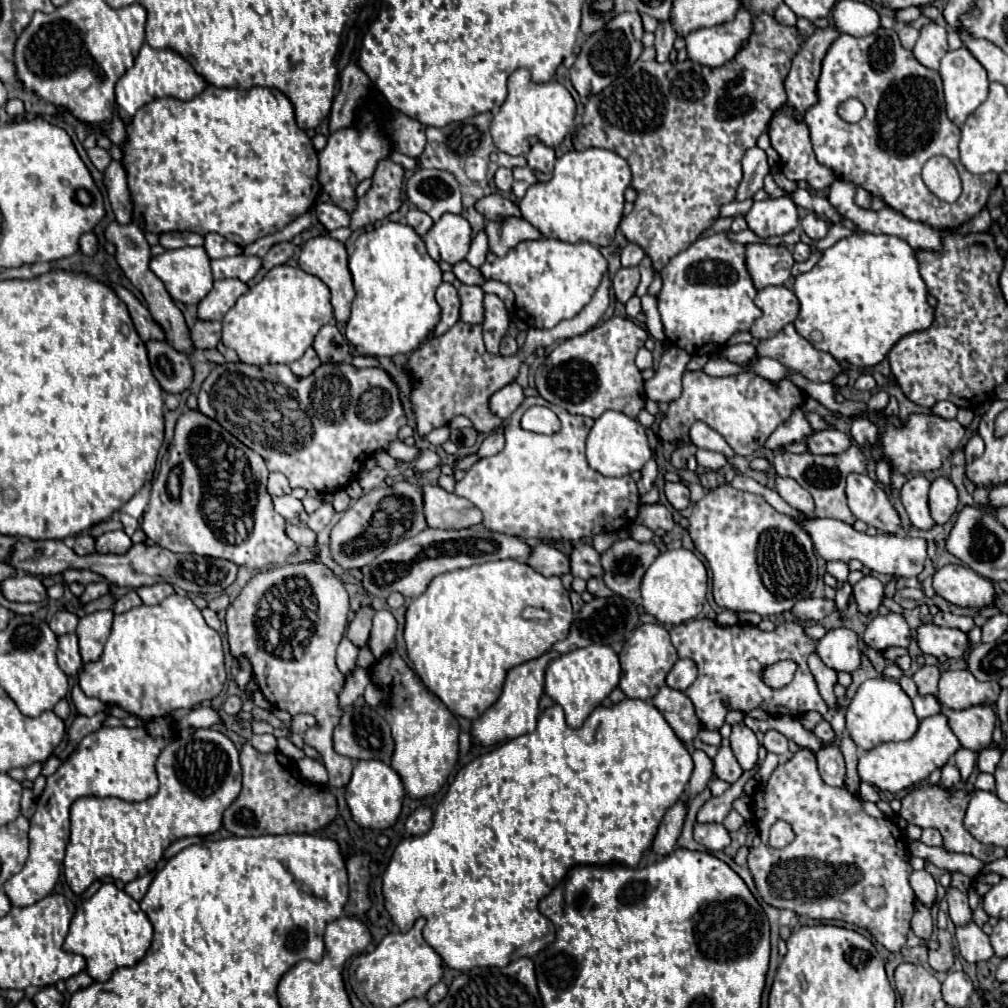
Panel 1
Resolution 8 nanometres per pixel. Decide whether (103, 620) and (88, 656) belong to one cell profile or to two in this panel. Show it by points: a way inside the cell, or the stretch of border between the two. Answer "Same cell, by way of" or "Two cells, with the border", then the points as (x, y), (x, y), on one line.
Same cell, by way of (84, 642)

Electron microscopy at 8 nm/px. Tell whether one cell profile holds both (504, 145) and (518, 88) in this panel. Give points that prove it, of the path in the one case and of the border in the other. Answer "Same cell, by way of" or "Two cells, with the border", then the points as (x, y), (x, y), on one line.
Same cell, by way of (510, 139), (513, 105)

